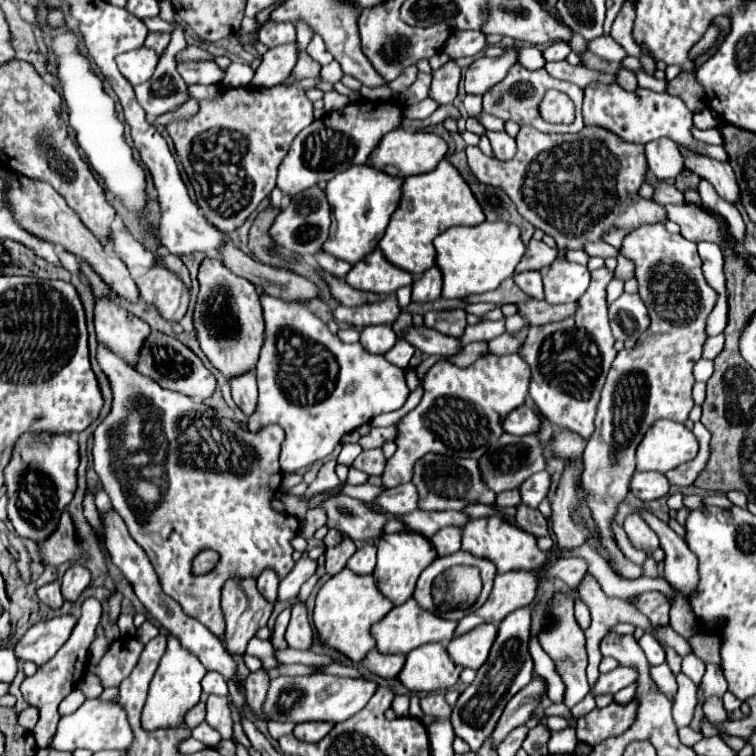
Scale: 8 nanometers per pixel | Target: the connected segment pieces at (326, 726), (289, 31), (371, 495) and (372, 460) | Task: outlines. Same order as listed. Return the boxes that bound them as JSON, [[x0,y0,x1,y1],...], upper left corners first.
[[294,722,334,742],[258,22,296,48],[339,482,386,503],[352,448,386,476]]

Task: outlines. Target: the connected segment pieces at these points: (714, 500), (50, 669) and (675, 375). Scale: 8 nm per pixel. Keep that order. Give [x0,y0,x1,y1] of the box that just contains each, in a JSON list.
[[704,493,733,509],[20,596,102,748],[582,224,716,578]]

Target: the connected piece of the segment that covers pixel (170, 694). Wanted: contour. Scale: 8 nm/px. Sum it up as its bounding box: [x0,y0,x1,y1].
[144,636,206,728]

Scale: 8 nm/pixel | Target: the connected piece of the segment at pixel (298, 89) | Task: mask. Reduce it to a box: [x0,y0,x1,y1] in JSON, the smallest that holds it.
[166,78,320,228]

